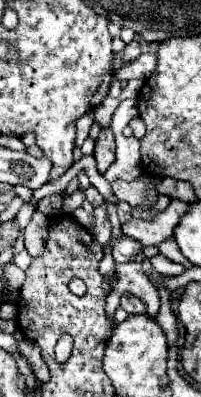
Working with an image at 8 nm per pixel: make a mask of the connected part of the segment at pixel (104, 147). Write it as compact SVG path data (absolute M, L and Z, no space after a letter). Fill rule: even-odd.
M104 127L96 139L96 149L94 149L94 157L100 173L104 173L114 163L114 151L116 151L114 133L110 127Z

